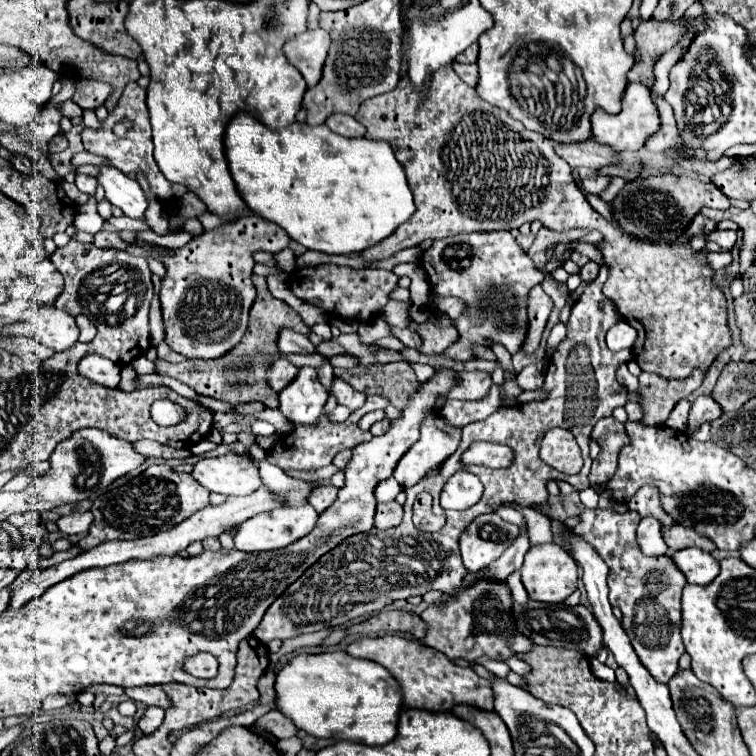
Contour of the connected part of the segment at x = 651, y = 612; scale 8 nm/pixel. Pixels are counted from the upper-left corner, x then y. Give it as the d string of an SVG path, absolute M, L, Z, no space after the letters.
M586 509L580 513L582 523L574 527L574 533L588 539L610 567L608 587L610 603L622 611L622 627L630 637L630 643L640 663L660 681L668 683L678 671L678 659L684 653L680 637L680 595L686 585L684 573L674 567L668 555L646 557L636 543L636 527L640 515L636 511L614 513L612 509Z

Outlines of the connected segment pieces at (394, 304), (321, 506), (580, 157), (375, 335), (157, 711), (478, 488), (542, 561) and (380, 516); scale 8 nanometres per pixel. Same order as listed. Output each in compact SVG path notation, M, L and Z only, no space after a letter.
M390 301L384 311L382 311L382 317L394 325L394 327L400 327L400 329L406 329L410 325L410 315L406 311L406 305L402 301Z
M328 485L328 487L316 487L312 493L310 493L310 497L308 497L308 503L318 511L318 513L322 513L324 509L328 509L334 501L336 501L336 497L338 497L338 487L332 487L332 485Z
M584 141L584 143L554 143L554 151L572 167L592 167L600 169L614 161L618 161L618 155L608 147L600 145L596 141Z
M381 317L376 318L372 323L360 323L357 330L361 343L372 344L377 339L391 336L389 324Z
M148 705L148 707L144 707L144 715L138 721L138 729L142 733L152 733L154 729L160 727L162 719L164 719L164 709L156 707L156 705Z
M466 469L456 471L442 489L442 507L444 509L468 509L482 496L484 487L480 480Z
M546 543L546 545L534 545L520 568L521 580L528 591L528 597L534 601L544 603L562 603L570 593L576 591L578 581L578 563L568 555L560 545Z
M396 501L380 503L376 507L376 515L374 515L376 529L390 529L396 527L400 521L402 521L402 505L398 505Z

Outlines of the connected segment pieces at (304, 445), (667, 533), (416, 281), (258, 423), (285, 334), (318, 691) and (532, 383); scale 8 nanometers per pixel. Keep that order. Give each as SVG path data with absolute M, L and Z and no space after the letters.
M376 395L366 399L363 407L352 412L348 417L348 420L342 423L334 423L328 419L328 415L323 412L320 417L320 423L316 423L316 427L296 427L292 433L288 435L282 435L278 439L278 443L272 447L272 451L266 451L266 461L270 461L272 465L280 465L284 471L290 471L290 469L296 469L296 471L312 471L312 469L320 469L320 467L326 467L332 463L334 455L342 449L352 449L356 445L360 445L362 441L368 441L372 435L362 431L358 425L360 419L371 411L377 409L385 409L388 405L386 399L379 399L377 401Z
M680 525L662 527L662 535L664 535L664 541L670 547L670 551L678 551L678 549L686 549L686 547L698 547L698 549L710 553L716 549L704 535L698 535L696 531L690 531L688 527L680 527Z
M400 263L392 269L392 273L396 277L404 277L408 275L412 279L410 285L410 299L414 303L418 303L420 307L426 305L426 295L428 295L428 277L424 267L420 267L420 263Z
M254 419L252 421L252 433L254 435L272 435L275 433L274 425L264 421L264 419Z
M284 327L284 331L280 331L278 347L282 353L312 353L314 351L314 345L310 343L310 339L306 335L292 331L288 327Z
M344 651L334 653L300 653L292 657L282 669L276 671L274 677L276 705L278 711L290 717L296 723L298 731L306 731L312 737L320 739L348 739L364 745L384 745L394 739L398 713L402 707L402 695L396 679L378 663L368 659L354 659Z
M540 361L540 363L534 363L534 365L530 365L530 367L524 367L524 369L516 375L516 383L518 383L524 391L540 389L540 387L542 387L542 381L544 381L544 375L546 375L546 363Z

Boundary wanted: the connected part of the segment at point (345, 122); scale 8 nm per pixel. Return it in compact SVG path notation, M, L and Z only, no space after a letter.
M330 115L326 119L326 127L330 127L334 133L338 135L344 135L344 137L362 137L364 135L364 125L360 125L354 117L350 115Z

